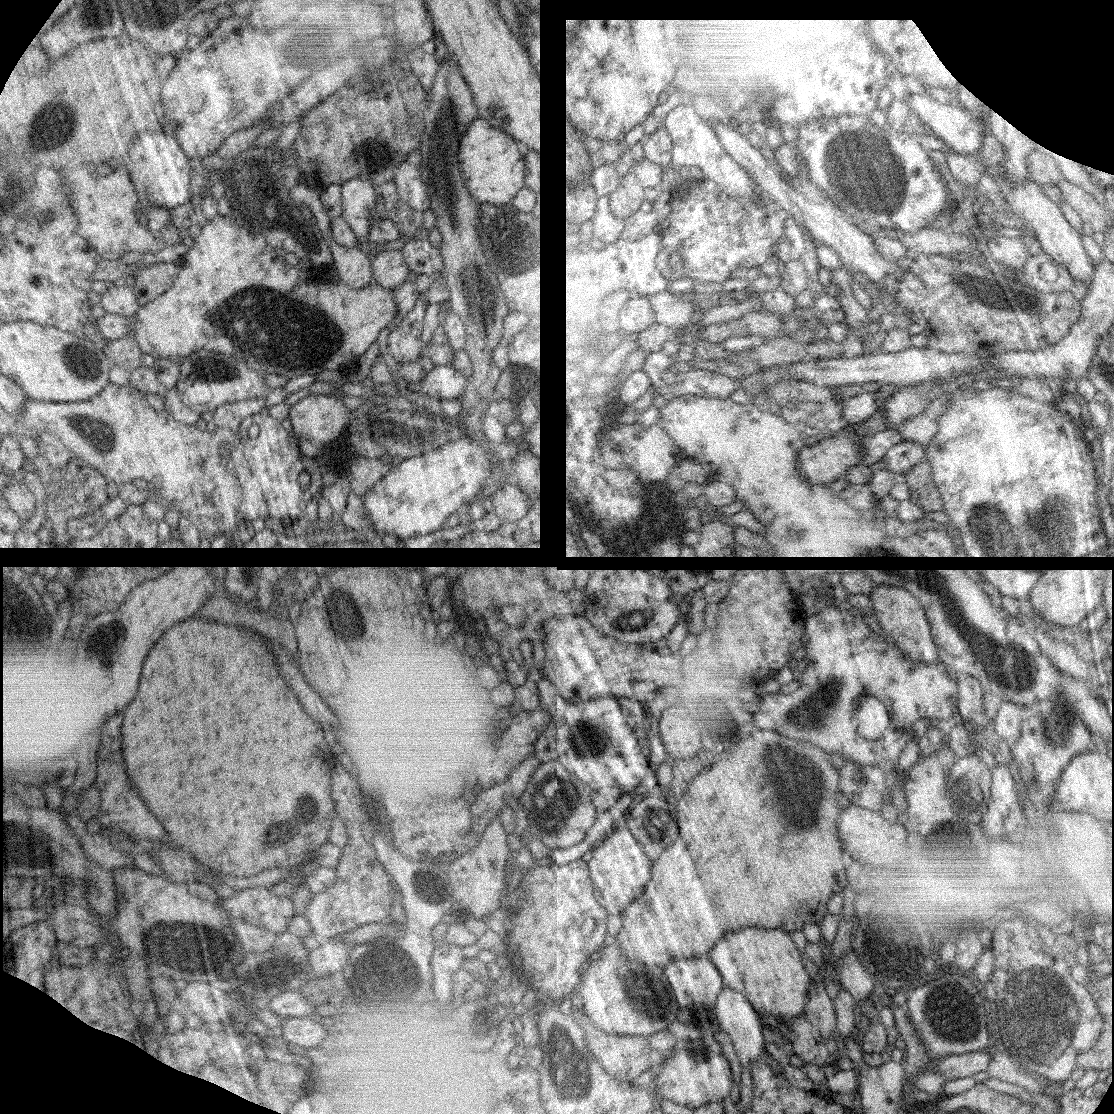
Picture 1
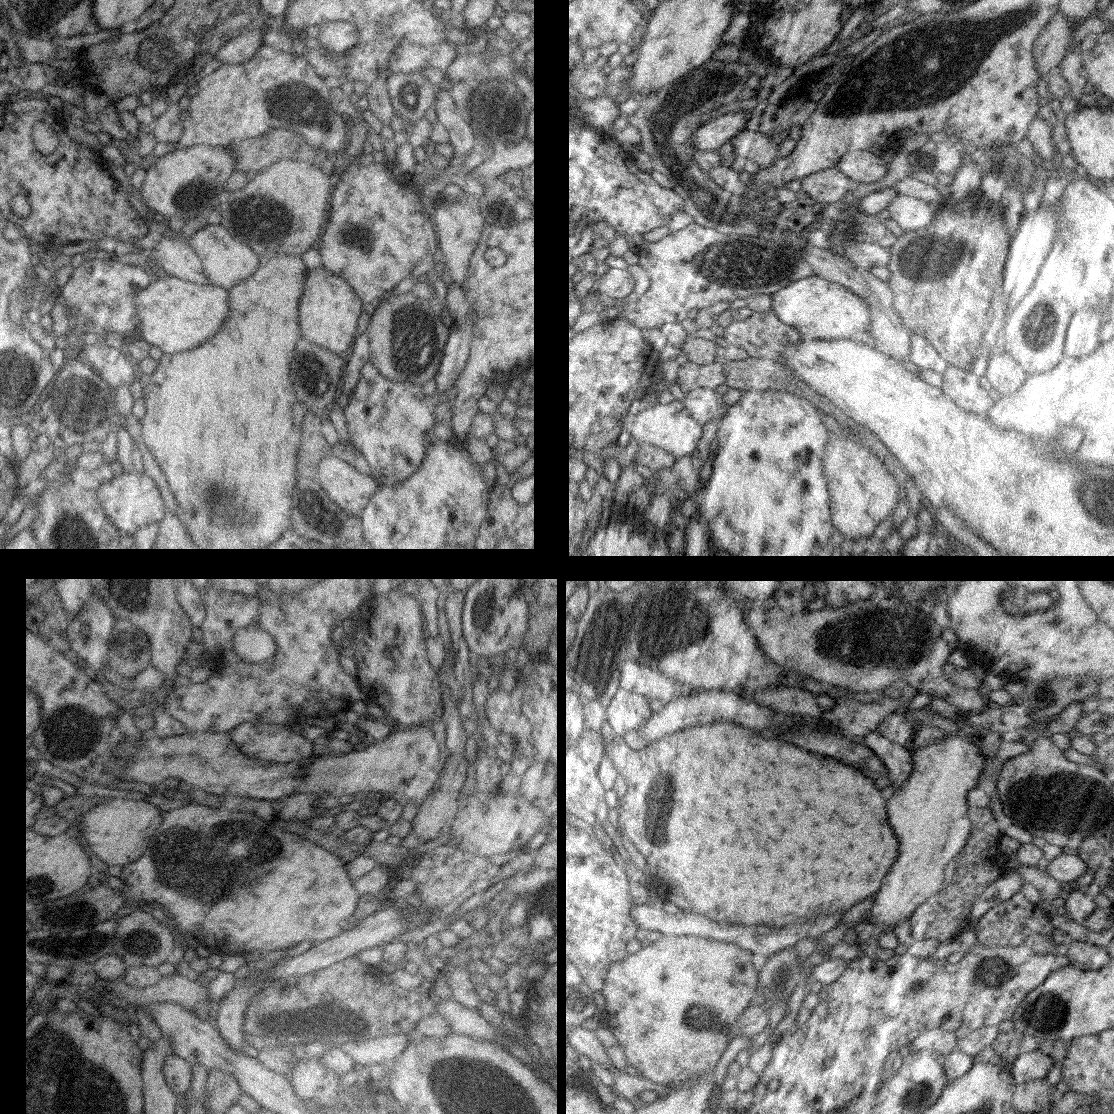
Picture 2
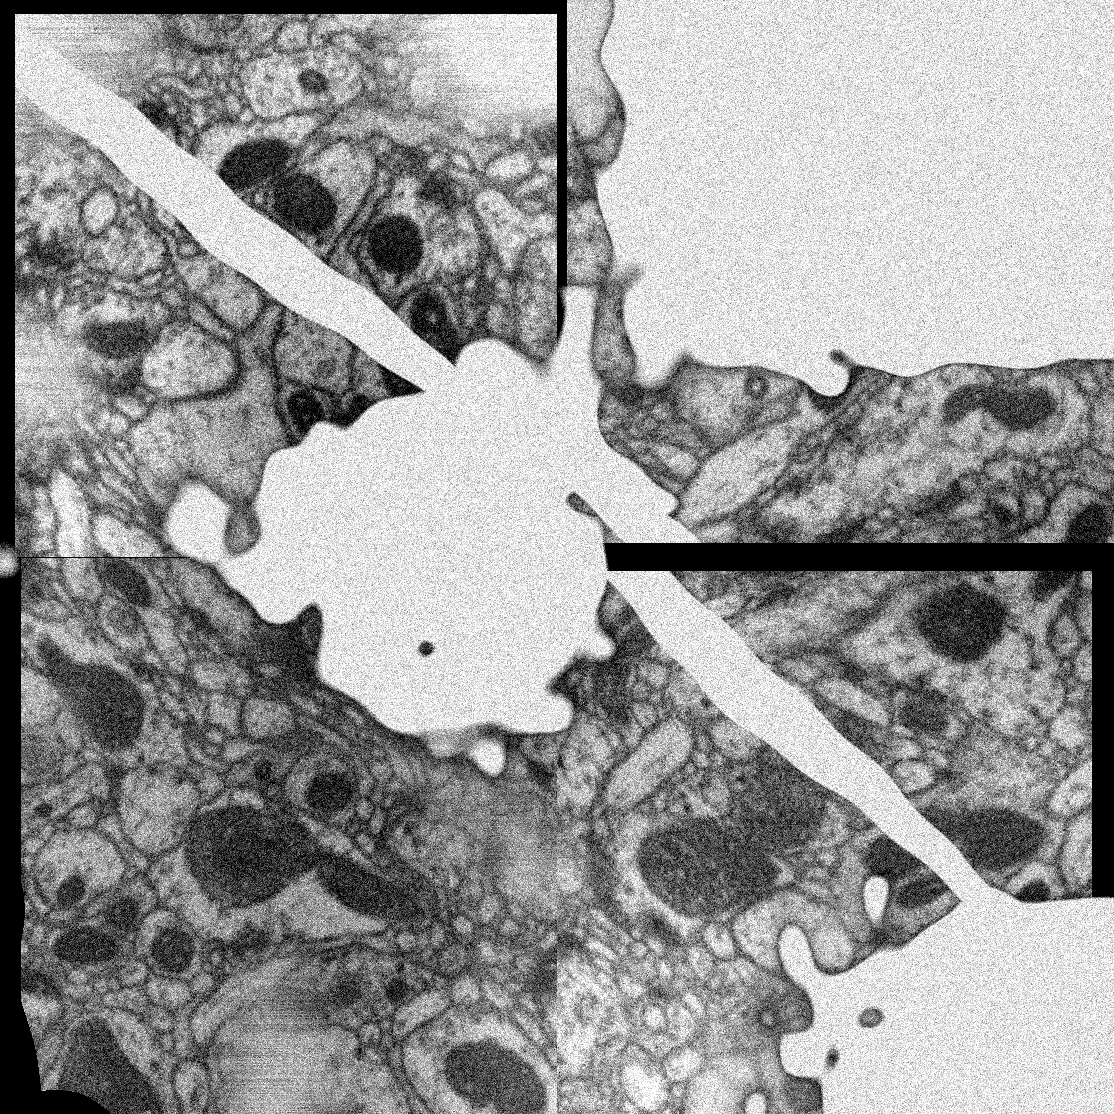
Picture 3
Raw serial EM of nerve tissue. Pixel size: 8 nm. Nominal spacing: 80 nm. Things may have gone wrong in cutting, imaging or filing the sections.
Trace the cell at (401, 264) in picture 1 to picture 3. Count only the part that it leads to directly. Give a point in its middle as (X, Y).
(737, 742)

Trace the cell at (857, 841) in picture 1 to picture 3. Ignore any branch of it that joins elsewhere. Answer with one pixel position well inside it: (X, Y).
(132, 546)

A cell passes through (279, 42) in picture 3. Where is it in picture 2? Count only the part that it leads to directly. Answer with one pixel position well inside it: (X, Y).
(239, 50)

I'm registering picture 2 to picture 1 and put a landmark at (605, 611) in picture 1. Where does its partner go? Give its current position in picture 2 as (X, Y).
(507, 592)

